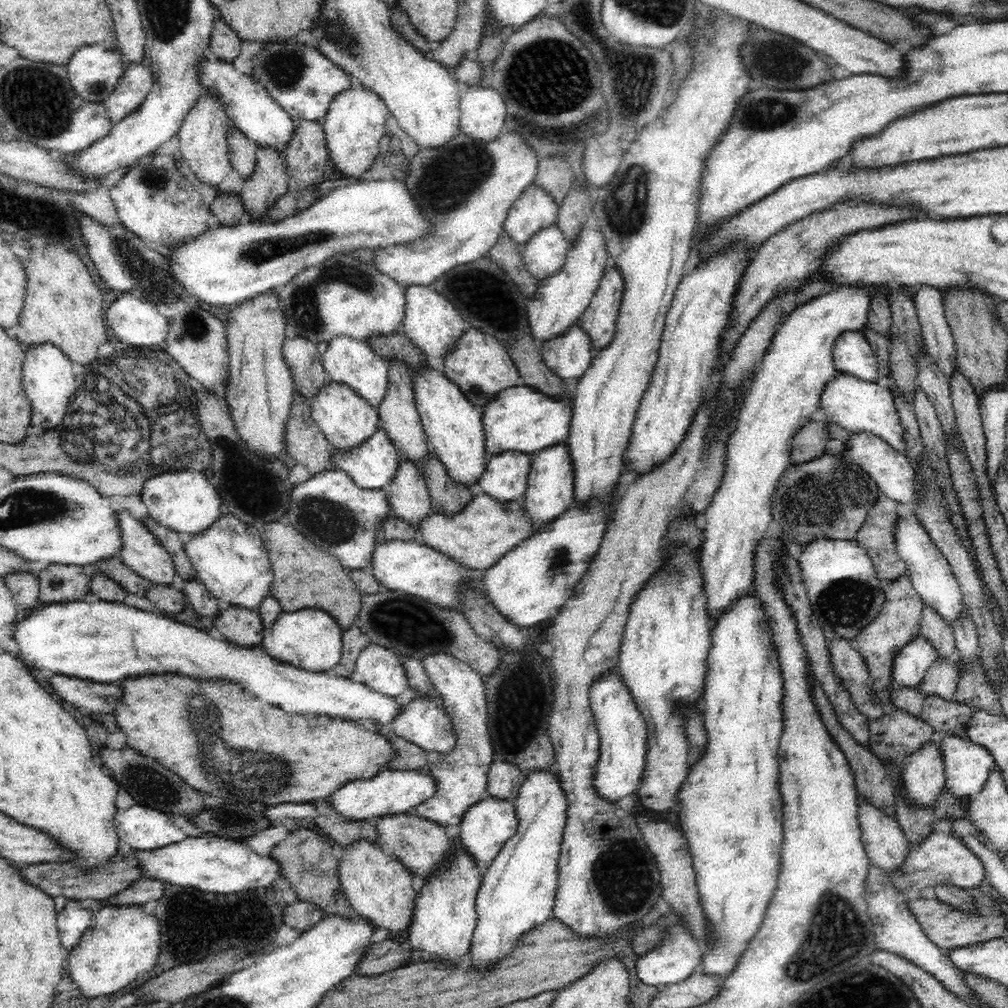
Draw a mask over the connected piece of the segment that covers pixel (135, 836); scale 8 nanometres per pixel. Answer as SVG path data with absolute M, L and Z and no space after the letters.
M138 804L117 812L115 828L120 841L143 851L182 842L187 837L166 814Z

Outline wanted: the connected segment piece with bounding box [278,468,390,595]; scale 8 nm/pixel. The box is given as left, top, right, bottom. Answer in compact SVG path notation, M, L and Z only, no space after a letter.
M331 468L321 471L320 474L314 474L309 480L294 486L288 510L280 516L278 521L296 527L308 540L316 543L323 552L334 556L344 568L350 569L351 579L364 595L376 594L378 590L382 589L381 584L374 577L369 563L372 562L373 551L376 549L376 532L381 523L388 518L388 514L390 514L390 506L388 506L388 497L384 491L360 488L348 476L348 473L342 469Z

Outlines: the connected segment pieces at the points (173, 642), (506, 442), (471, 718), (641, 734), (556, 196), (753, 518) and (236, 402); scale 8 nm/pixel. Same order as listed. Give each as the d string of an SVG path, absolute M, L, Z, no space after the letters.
M69 599L68 602L45 603L42 608L30 610L23 618L18 616L14 628L14 640L20 646L22 658L32 660L40 670L56 672L50 680L50 686L64 700L76 708L86 708L93 714L110 714L116 710L122 698L122 687L118 682L129 675L142 674L186 674L188 678L227 679L239 682L252 696L280 706L292 714L316 714L330 718L342 718L348 721L370 720L389 727L396 714L400 714L400 702L396 697L389 697L369 689L364 683L352 682L352 679L330 672L313 673L292 665L281 664L271 657L266 649L256 646L247 647L224 641L215 632L206 632L176 621L171 616L147 612L137 607L130 607L118 602L88 603L83 599Z
M528 385L506 388L483 408L486 456L494 457L508 451L534 456L549 446L565 442L571 424L572 395L550 397Z
M436 653L423 658L429 681L440 697L442 707L450 717L456 745L445 754L430 754L432 776L436 778L436 793L412 810L414 814L430 819L442 826L459 826L464 814L480 802L487 793L487 777L495 759L491 735L488 732L488 699L483 676L472 667L446 653Z
M612 669L592 683L589 690L589 701L599 732L600 757L597 762L597 774L593 785L597 796L606 801L617 801L622 796L635 794L639 789L638 782L644 775L644 764L648 755L648 727L642 717L632 693L620 680L620 671Z
M544 157L537 166L534 184L546 190L560 206L573 184L572 165L564 157Z
M853 284L853 286L834 289L825 296L796 308L779 326L772 346L763 356L748 391L742 397L743 404L738 408L736 426L726 442L724 476L704 510L707 523L703 529L705 539L699 557L701 580L704 580L705 608L708 611L710 625L714 626L715 622L719 621L719 616L728 605L738 601L750 591L754 551L757 550L756 544L760 542L760 538L773 522L772 495L775 493L779 478L792 464L789 456L794 437L808 422L810 415L821 408L820 396L825 383L837 374L833 362L835 341L845 331L861 331L867 324L868 314L871 313L876 294L888 298L893 289L894 287L888 284Z
M276 292L246 299L232 310L226 328L230 354L230 382L226 388L227 406L240 440L248 445L248 452L266 458L286 458L285 426L290 414L295 386L287 362L283 359L287 319Z

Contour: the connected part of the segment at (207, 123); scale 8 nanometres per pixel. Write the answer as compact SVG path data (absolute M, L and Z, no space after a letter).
M207 93L196 101L177 132L180 152L186 164L198 180L213 188L218 188L226 174L233 169L229 157L228 141L226 141L231 124L224 105L220 104L212 93Z

